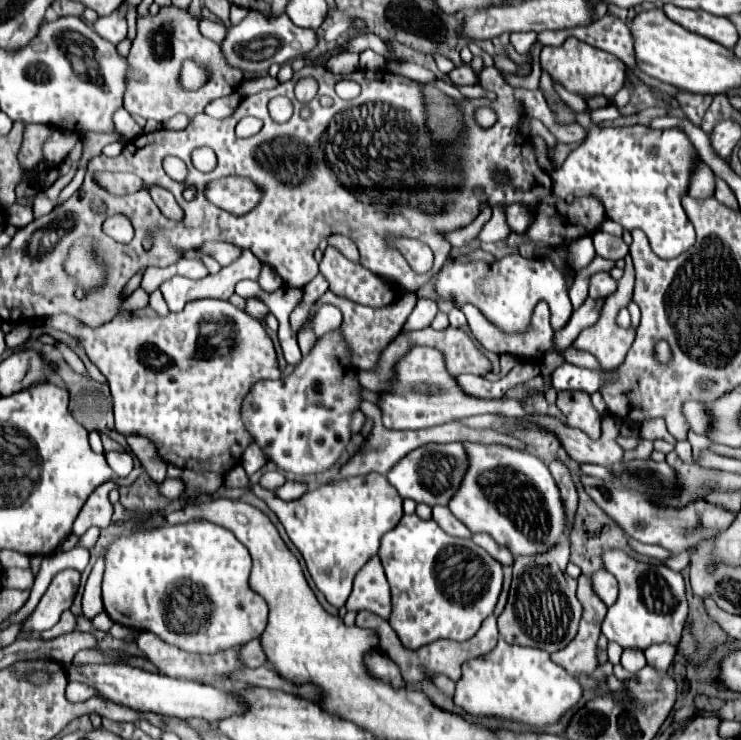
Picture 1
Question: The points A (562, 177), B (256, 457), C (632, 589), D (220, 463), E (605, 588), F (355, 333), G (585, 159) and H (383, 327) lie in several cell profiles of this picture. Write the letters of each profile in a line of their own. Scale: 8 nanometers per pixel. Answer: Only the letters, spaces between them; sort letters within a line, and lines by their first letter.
A G
B
C
D
E
F H

